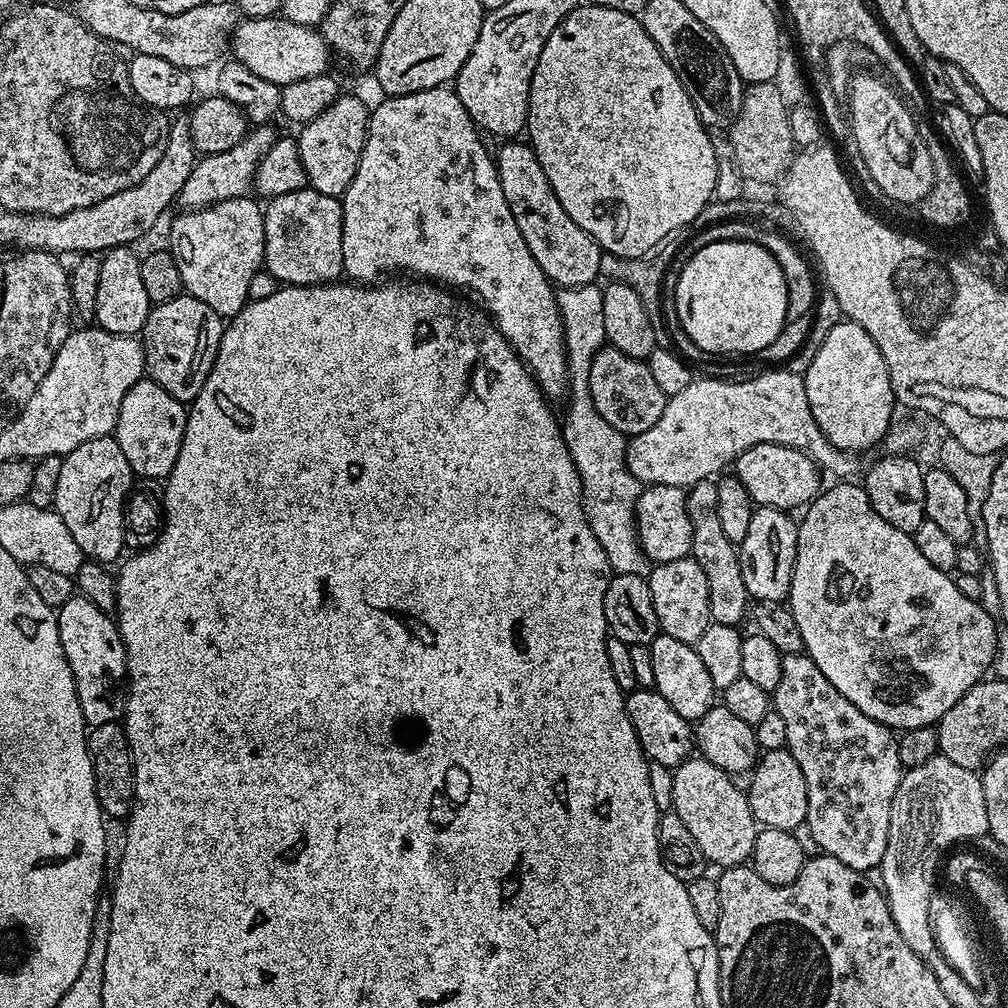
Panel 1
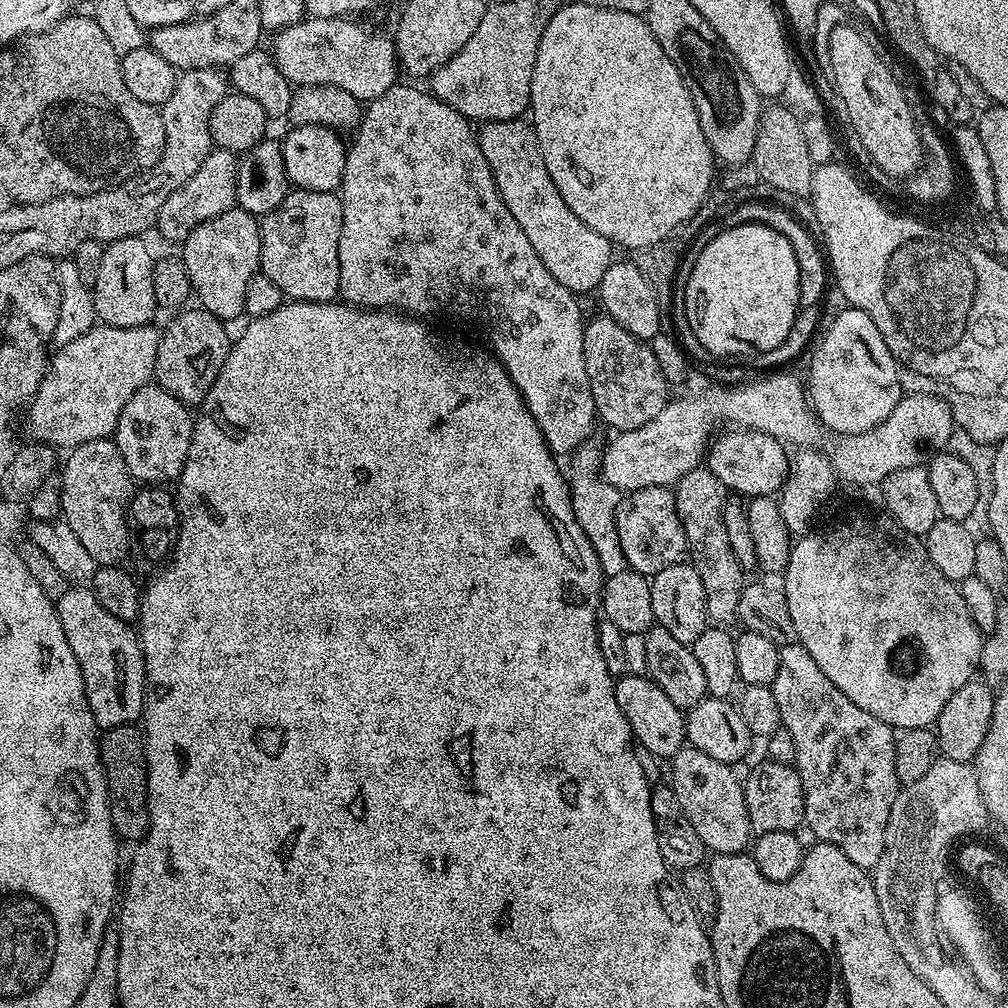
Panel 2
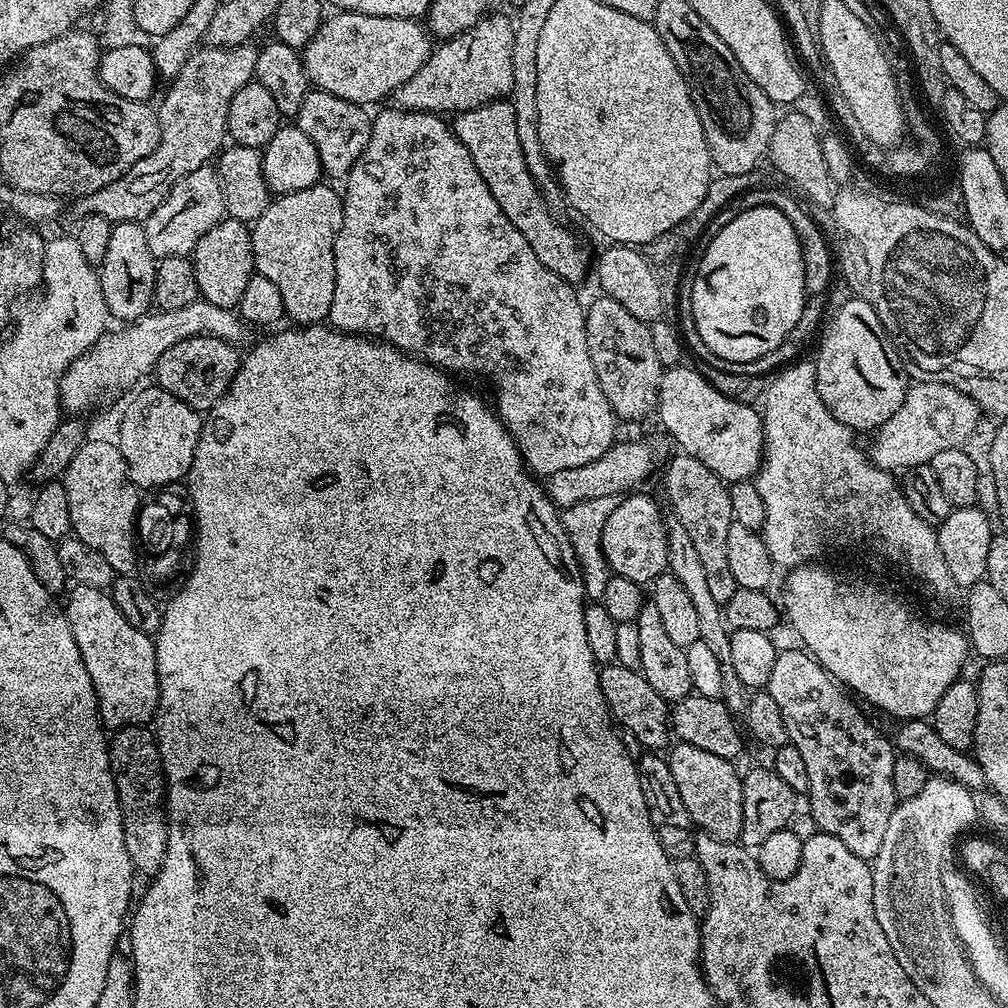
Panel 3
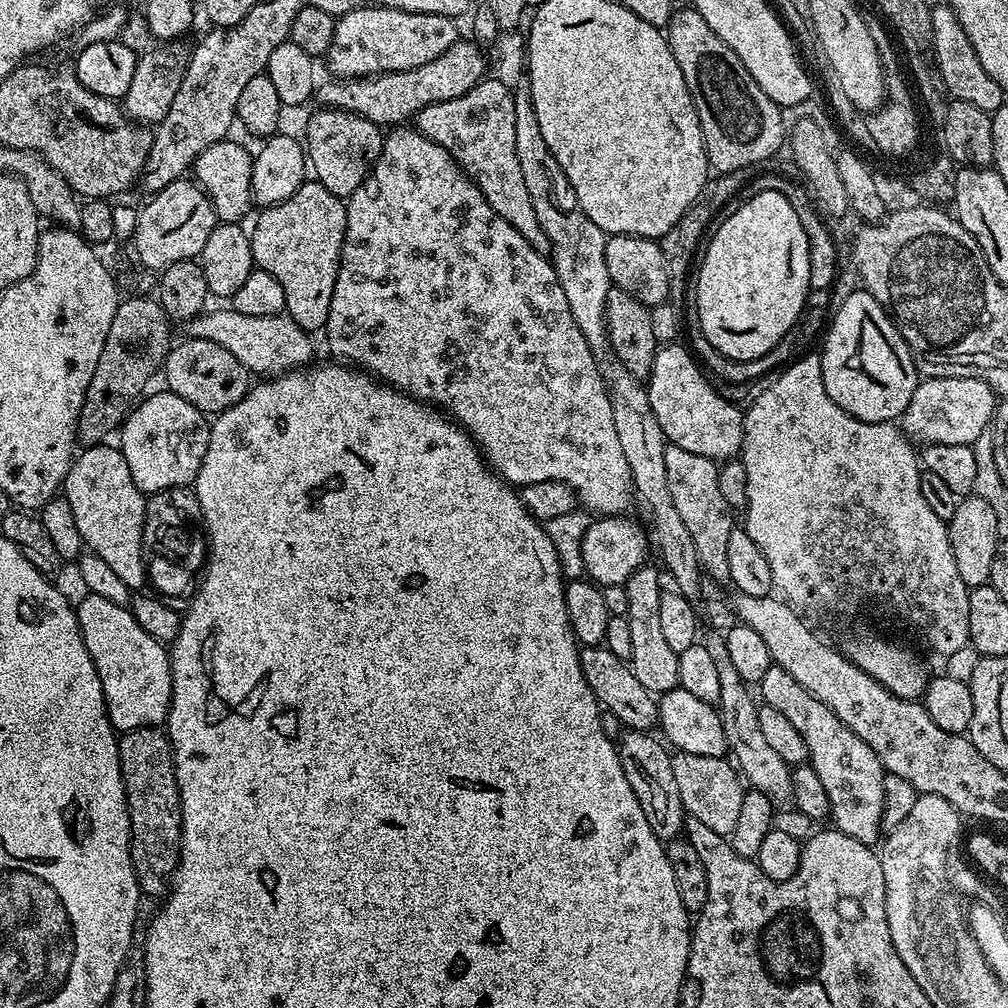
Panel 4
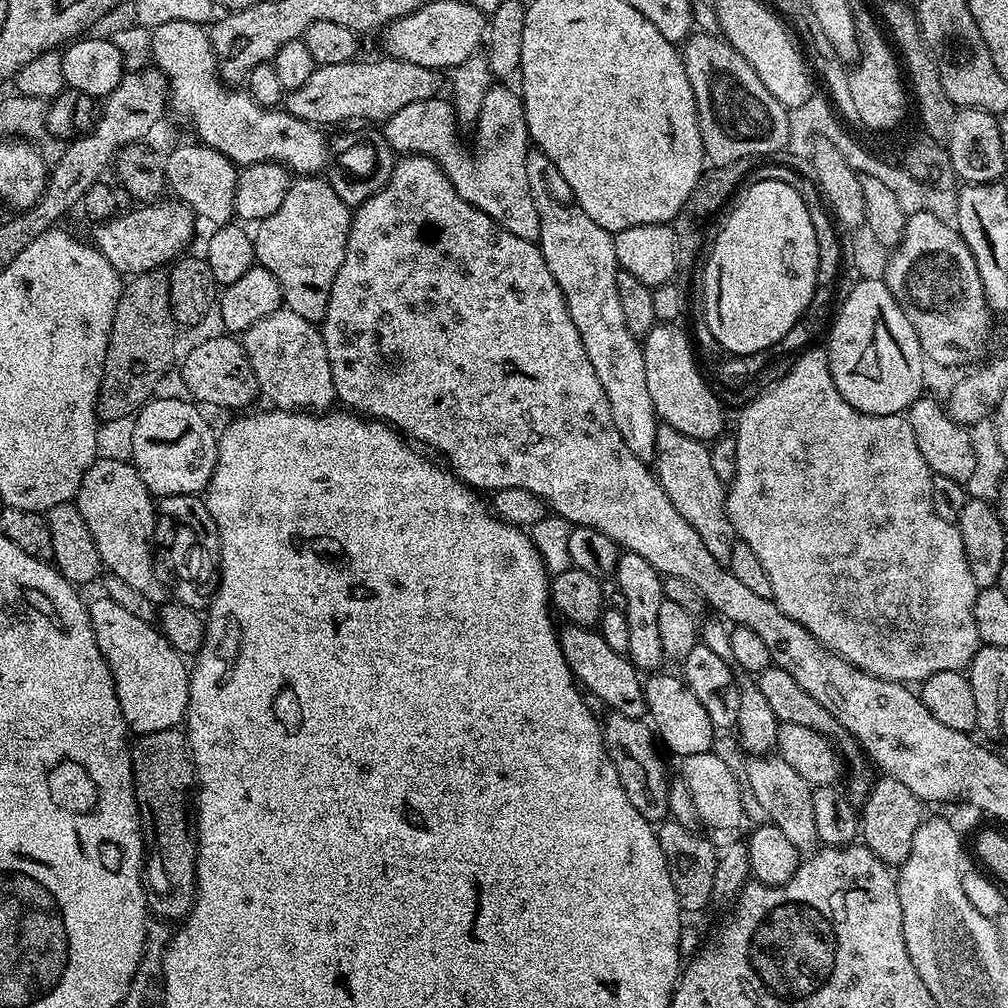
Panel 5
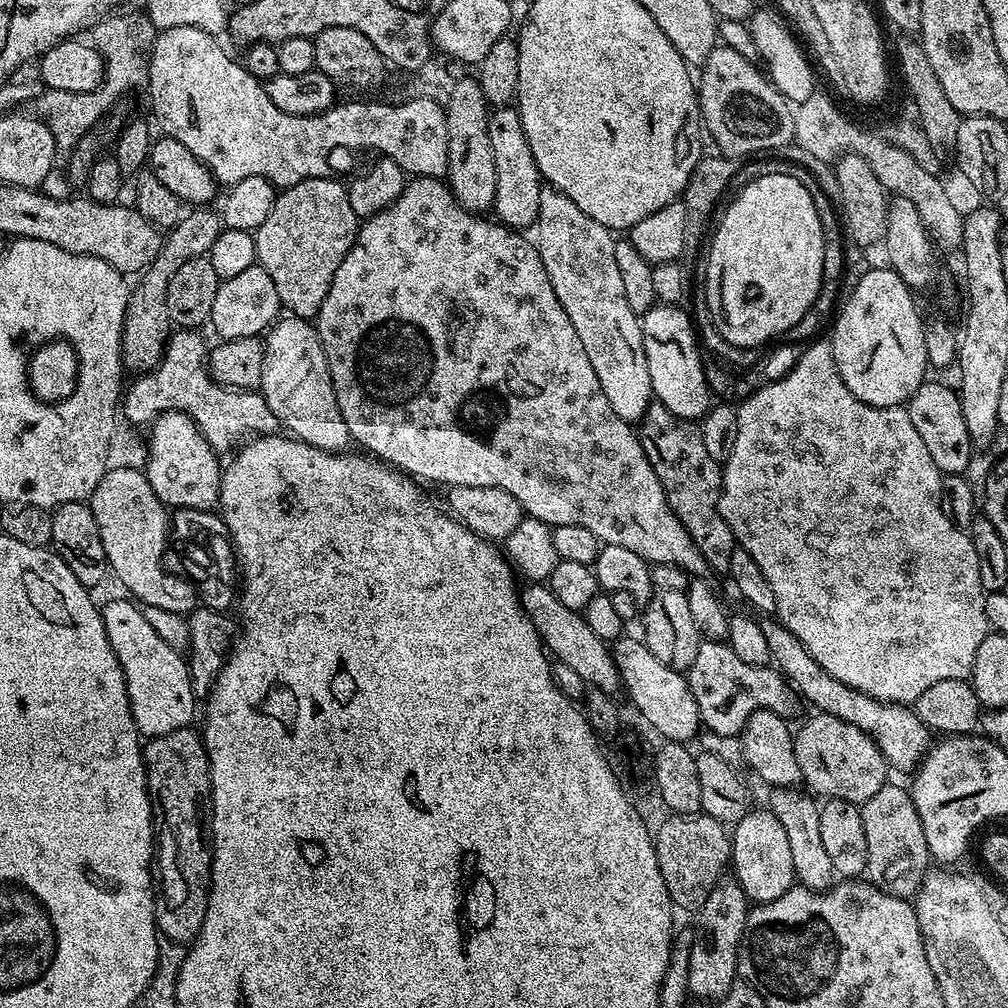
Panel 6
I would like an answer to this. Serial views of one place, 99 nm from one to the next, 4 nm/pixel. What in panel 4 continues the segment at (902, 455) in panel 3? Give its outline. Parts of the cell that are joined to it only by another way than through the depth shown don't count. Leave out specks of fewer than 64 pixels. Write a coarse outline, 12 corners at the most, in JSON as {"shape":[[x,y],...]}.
{"shape":[[921,379],[900,428],[972,445],[998,403],[980,379]]}

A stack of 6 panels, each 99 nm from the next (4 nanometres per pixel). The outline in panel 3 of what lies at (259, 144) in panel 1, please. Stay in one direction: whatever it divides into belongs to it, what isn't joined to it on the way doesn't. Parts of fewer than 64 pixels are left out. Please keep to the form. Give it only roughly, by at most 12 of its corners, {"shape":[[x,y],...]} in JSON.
{"shape":[[215,167],[190,170],[143,221],[156,258],[191,257],[225,219]]}

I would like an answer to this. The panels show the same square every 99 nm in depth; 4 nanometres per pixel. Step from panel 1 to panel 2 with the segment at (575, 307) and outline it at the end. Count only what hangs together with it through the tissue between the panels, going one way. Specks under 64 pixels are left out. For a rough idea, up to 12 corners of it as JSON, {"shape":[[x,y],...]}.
{"shape":[[595,442],[571,453],[572,505],[605,577],[628,568],[618,542],[619,488]]}

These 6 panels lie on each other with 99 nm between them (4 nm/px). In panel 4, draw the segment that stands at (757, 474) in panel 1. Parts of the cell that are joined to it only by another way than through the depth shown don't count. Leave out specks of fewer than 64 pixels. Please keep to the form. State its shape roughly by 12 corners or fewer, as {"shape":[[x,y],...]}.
{"shape":[[673,342],[646,377],[665,441],[739,457],[744,412]]}

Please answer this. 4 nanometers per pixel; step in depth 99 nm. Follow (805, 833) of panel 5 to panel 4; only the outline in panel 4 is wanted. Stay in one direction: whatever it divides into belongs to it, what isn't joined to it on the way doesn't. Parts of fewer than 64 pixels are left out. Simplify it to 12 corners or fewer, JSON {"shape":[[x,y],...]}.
{"shape":[[723,635],[702,642],[718,670],[728,752],[753,789],[792,800],[792,768],[766,743],[758,700]]}

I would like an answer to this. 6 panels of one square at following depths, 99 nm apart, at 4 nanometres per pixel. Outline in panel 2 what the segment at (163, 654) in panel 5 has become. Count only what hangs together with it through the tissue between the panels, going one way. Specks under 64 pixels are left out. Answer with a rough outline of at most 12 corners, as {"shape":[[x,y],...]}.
{"shape":[[88,586],[54,601],[96,727],[144,714],[137,629]]}

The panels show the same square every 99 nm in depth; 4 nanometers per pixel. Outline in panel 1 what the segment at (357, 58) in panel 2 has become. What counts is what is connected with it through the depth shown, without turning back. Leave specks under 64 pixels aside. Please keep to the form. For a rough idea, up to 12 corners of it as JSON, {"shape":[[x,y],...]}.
{"shape":[[241,19],[230,52],[281,86],[329,71],[319,31]]}

